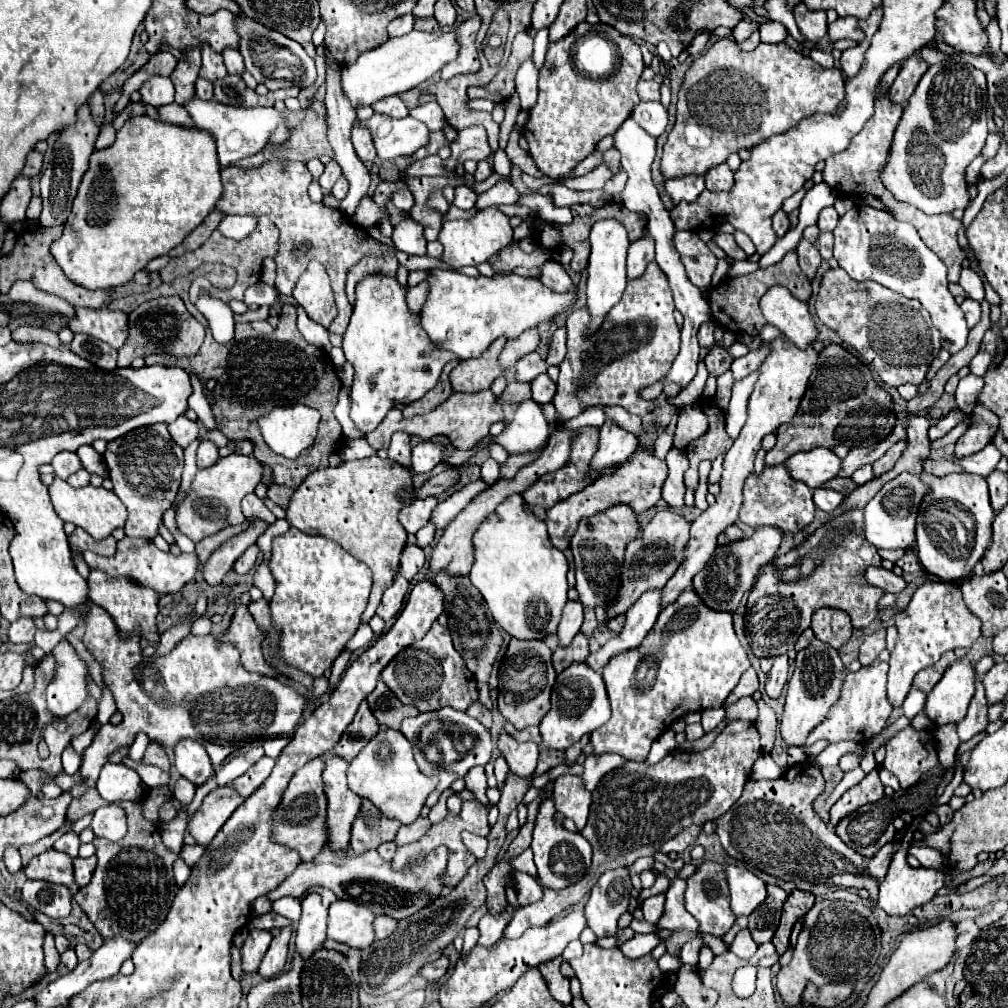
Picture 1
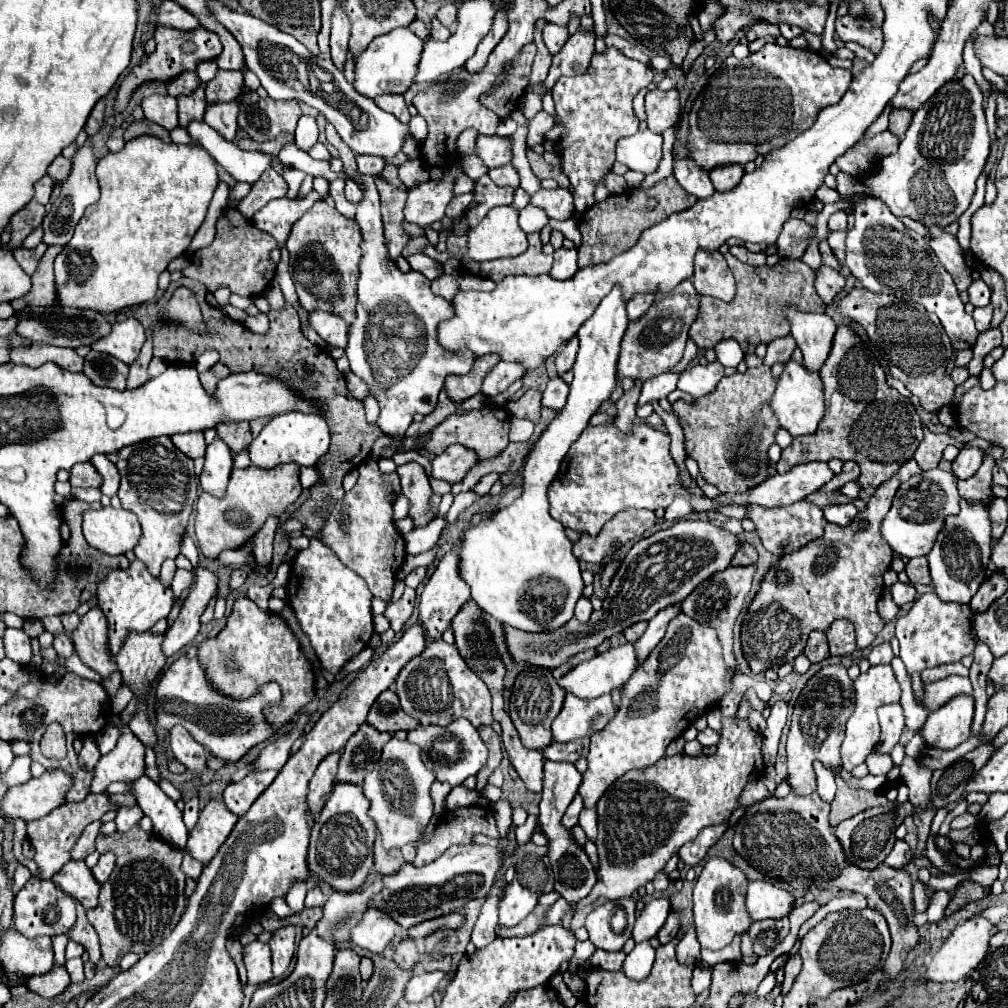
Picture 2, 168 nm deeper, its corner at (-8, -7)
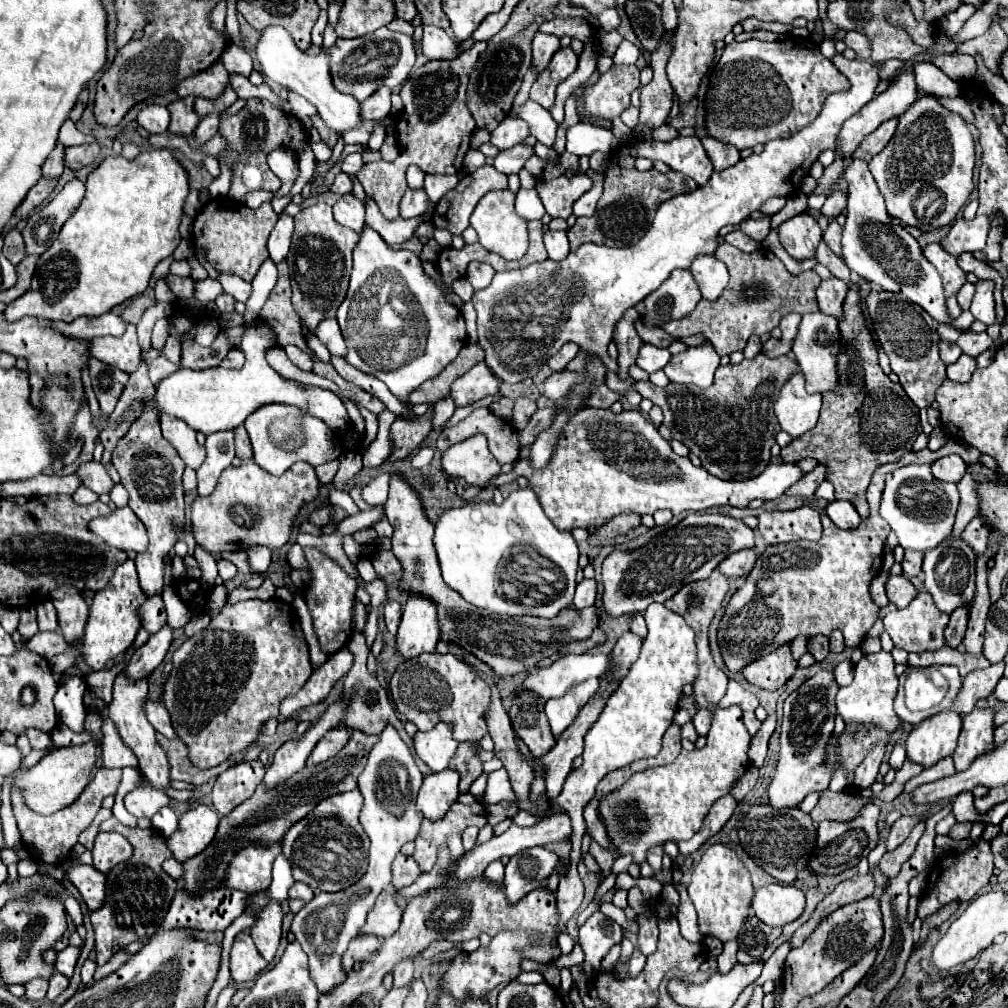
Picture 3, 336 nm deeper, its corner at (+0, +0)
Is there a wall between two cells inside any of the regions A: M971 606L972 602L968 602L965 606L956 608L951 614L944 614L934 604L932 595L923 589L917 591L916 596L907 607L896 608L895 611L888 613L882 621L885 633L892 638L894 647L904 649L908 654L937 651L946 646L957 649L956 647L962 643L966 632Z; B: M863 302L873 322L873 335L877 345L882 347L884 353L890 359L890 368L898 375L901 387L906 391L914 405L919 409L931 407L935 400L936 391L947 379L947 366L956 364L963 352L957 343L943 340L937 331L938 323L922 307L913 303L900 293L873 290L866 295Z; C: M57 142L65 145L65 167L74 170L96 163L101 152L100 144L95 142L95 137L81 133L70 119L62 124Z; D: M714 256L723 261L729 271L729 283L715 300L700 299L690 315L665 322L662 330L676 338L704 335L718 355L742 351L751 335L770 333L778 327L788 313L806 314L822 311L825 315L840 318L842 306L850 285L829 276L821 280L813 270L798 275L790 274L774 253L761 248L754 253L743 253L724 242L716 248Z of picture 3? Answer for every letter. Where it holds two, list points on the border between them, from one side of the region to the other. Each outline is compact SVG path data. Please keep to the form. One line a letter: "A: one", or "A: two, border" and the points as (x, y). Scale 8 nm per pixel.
A: two, border (949, 614), (948, 622), (943, 630), (947, 645)
B: two, border (941, 338), (938, 341), (938, 354), (946, 366)
C: two, border (94, 142), (79, 144), (65, 148)
D: two, border (821, 280), (814, 291), (819, 310)

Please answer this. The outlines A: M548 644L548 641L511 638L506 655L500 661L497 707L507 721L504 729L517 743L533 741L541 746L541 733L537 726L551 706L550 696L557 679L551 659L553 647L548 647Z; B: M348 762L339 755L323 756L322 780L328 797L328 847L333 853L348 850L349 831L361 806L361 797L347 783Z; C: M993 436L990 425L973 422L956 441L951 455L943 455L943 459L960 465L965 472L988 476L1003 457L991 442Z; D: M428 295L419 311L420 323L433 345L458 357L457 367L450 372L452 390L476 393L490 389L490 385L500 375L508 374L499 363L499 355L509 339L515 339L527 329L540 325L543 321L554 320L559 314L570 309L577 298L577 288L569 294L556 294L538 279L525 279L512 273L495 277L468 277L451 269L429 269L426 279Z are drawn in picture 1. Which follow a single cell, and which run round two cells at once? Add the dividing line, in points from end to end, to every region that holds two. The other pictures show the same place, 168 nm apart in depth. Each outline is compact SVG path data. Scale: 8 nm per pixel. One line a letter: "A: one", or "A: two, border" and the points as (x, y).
A: two, border (507, 722), (509, 721), (518, 729), (531, 725), (536, 726)
B: one
C: two, border (990, 441), (985, 447), (971, 454), (957, 456), (952, 452)
D: two, border (507, 339), (502, 335), (498, 336), (478, 356), (458, 361)

